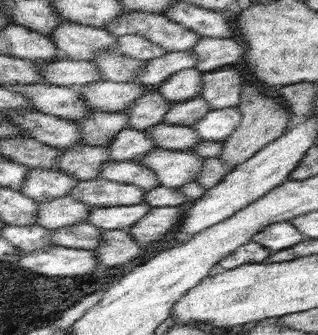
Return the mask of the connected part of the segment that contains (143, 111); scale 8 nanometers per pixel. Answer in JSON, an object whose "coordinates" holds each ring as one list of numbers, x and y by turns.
{"coordinates":[[159,92,145,93,131,107,125,109,125,112,129,114,127,125,131,129,141,131,155,127,155,125,163,123,169,107,171,107,171,103,167,102]]}

